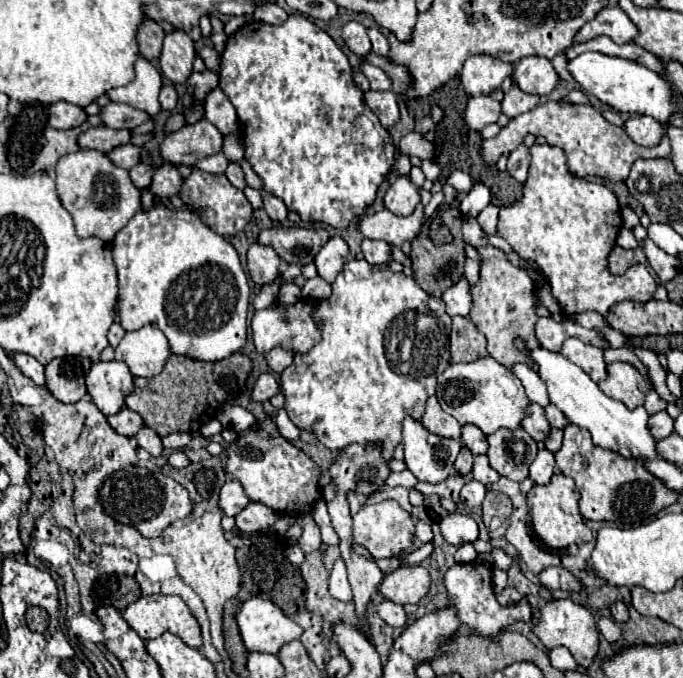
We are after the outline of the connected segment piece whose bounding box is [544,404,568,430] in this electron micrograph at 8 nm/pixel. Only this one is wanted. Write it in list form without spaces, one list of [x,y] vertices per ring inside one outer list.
[[[550,404],[550,406],[546,406],[544,408],[546,410],[546,418],[548,418],[548,422],[554,426],[554,428],[560,428],[560,430],[564,430],[566,426],[568,426],[568,418],[554,406],[554,404]]]

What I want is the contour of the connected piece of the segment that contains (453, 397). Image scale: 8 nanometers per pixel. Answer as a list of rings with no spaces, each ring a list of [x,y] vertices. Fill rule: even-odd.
[[[492,356],[470,364],[450,364],[438,376],[436,398],[442,410],[454,416],[460,424],[474,424],[484,434],[494,434],[498,428],[520,428],[520,422],[526,416],[526,406],[530,404],[522,382],[512,374],[512,370],[496,362]]]

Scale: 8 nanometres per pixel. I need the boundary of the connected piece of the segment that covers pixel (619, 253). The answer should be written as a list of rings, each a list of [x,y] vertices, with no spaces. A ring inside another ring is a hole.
[[[614,246],[612,254],[610,254],[610,272],[612,274],[624,274],[630,268],[632,262],[640,262],[640,264],[644,264],[652,272],[652,268],[650,268],[650,264],[648,264],[642,248],[624,250],[620,246]]]

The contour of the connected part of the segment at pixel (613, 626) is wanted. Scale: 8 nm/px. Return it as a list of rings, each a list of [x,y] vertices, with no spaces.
[[[602,616],[602,618],[598,620],[598,630],[600,630],[600,634],[602,634],[610,644],[620,638],[620,626],[614,622],[614,618]]]

